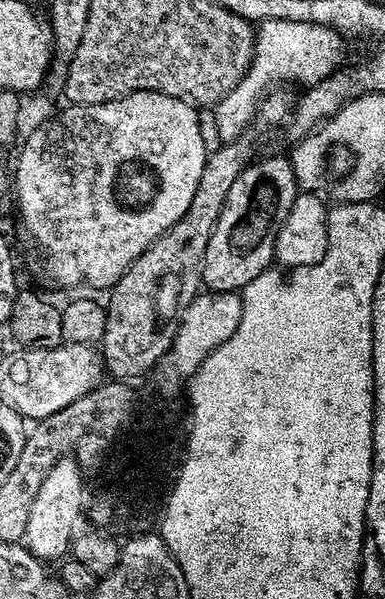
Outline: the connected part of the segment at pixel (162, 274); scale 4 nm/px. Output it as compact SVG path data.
M251 127L237 139L220 144L220 149L208 156L205 171L201 171L189 211L185 211L165 235L157 238L129 266L119 282L111 286L111 298L105 301L107 318L101 352L106 372L112 378L131 379L127 377L139 377L154 370L171 349L173 339L179 334L185 307L189 307L204 288L205 251L209 239L213 239L213 227L217 227L217 219L221 219L229 187L233 187L233 179L237 179L240 171L251 164L258 145L259 137Z

